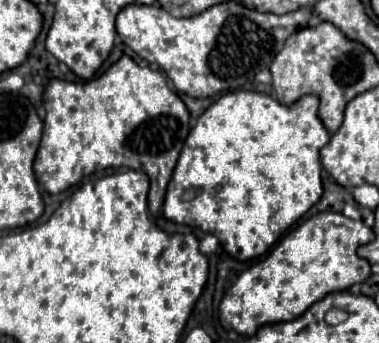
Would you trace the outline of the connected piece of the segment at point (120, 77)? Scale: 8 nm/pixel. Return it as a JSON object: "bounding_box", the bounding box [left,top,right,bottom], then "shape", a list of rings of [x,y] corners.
{"bounding_box":[34,56,190,214],"shape":[[[122,56],[116,64],[112,64],[104,74],[86,82],[64,82],[52,80],[44,90],[44,134],[40,142],[40,150],[34,162],[36,180],[50,194],[60,194],[70,186],[78,184],[84,176],[90,176],[96,170],[106,168],[132,168],[142,170],[150,176],[150,192],[148,192],[148,208],[152,214],[160,212],[164,202],[166,186],[172,178],[178,154],[184,146],[184,140],[190,132],[190,114],[180,96],[168,88],[166,78],[160,70],[150,66],[138,66],[130,56]]]}

